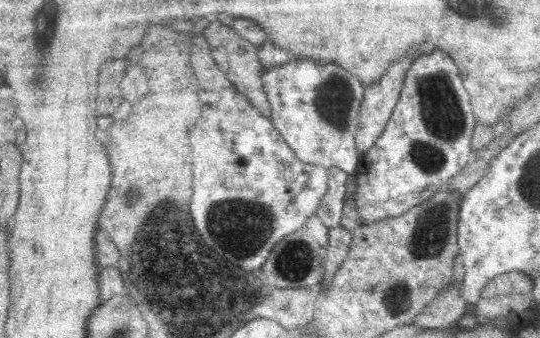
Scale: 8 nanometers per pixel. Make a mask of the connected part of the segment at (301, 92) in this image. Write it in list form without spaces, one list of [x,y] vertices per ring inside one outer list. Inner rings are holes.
[[[309,58],[271,68],[261,80],[271,107],[273,126],[297,158],[325,170],[336,166],[348,175],[355,175],[360,165],[355,138],[365,92],[362,82],[336,64],[319,64]]]

